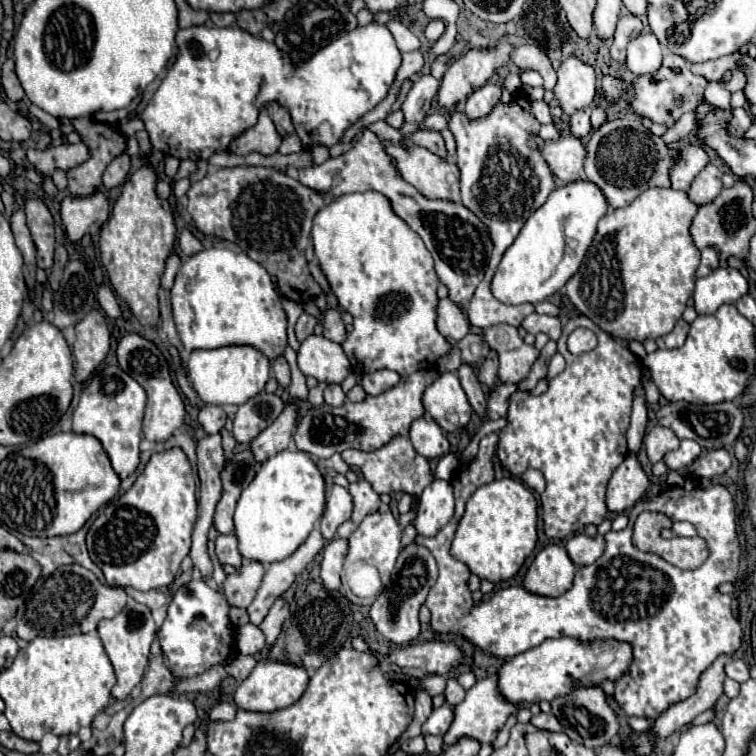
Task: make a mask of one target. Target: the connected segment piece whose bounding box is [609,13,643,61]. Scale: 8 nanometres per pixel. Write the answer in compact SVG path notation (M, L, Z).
M627 13L619 19L617 23L617 29L615 29L615 39L611 43L611 57L617 59L617 61L625 61L625 47L629 43L629 39L637 37L637 33L643 31L643 23L637 15L633 13Z

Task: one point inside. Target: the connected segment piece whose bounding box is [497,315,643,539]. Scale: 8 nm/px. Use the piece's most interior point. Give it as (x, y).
(574, 433)

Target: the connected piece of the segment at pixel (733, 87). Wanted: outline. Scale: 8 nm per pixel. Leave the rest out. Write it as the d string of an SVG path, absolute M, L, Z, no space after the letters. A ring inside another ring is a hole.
M739 69L733 71L733 77L723 83L723 87L725 87L727 91L739 91L739 89L743 89L745 85L747 85L747 75L745 75L743 71L739 71Z

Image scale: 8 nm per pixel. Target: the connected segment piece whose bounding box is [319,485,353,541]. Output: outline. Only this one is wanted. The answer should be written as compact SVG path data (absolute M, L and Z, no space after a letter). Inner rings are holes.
M333 485L331 495L327 499L325 515L319 523L319 531L325 541L331 541L335 537L337 527L351 517L351 511L353 511L353 501L349 497L349 491L339 485Z

